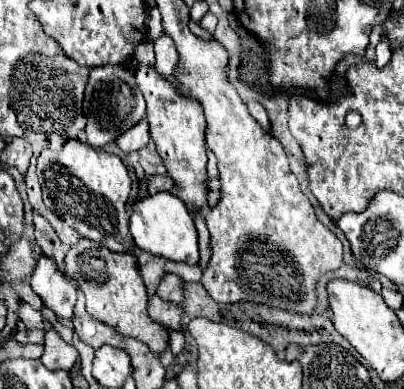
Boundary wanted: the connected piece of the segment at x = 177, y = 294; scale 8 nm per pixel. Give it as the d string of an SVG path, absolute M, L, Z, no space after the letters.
M167 273L161 283L157 285L157 295L163 301L171 301L171 303L181 303L183 301L183 281L181 277Z

